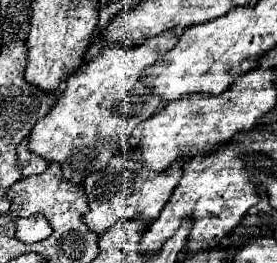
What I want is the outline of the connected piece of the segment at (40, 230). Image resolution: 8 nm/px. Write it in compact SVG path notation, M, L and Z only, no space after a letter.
M41 213L17 221L17 239L23 241L23 243L43 241L43 239L47 239L51 233L53 233L53 227L51 227L51 223L47 221L47 217L43 217Z

